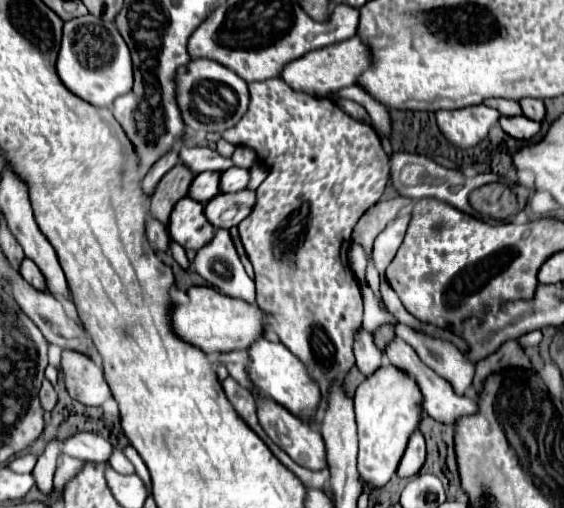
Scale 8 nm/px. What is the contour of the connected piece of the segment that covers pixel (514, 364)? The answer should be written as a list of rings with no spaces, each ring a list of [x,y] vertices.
[[[517,340],[505,342],[495,354],[491,354],[491,356],[483,358],[481,362],[477,362],[477,372],[475,372],[475,378],[473,378],[473,390],[475,390],[475,394],[481,394],[485,378],[489,374],[501,372],[505,368],[523,368],[523,370],[531,368],[529,358],[525,356],[525,352],[523,352],[523,348],[519,346]]]

